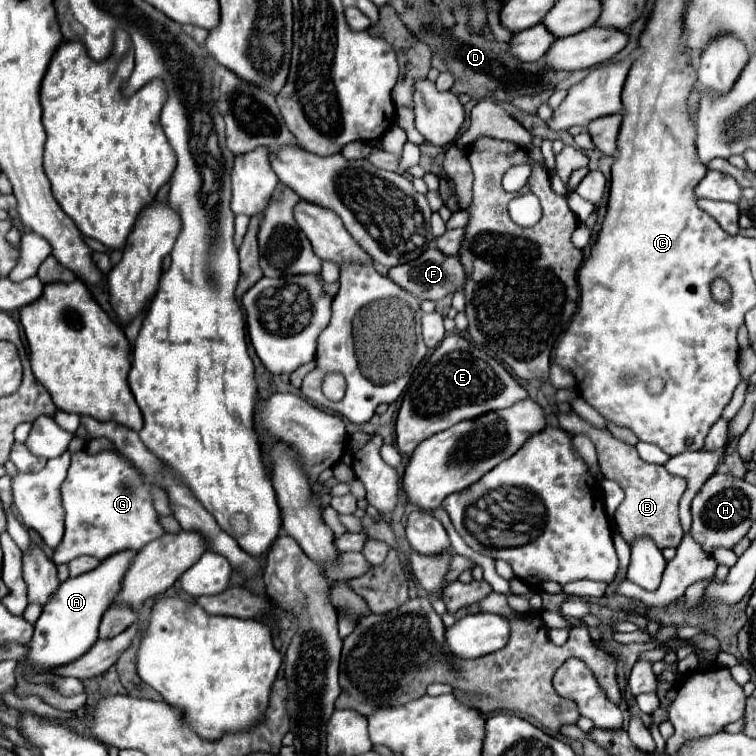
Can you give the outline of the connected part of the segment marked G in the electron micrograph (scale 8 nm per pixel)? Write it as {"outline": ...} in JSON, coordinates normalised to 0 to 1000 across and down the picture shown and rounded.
{"outline":[[[111,597],[95,599],[90,631],[82,639],[79,652],[87,676],[87,702],[82,718],[66,737],[71,747],[90,745],[106,734],[130,737],[135,742],[164,726],[183,729],[193,718],[217,708],[196,642],[190,642],[188,628],[151,597],[130,602],[116,602]]]}

